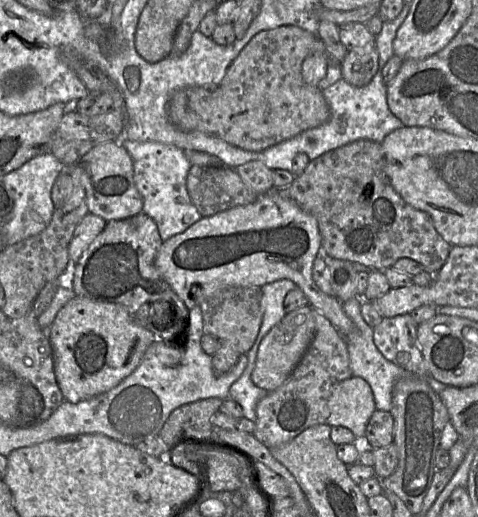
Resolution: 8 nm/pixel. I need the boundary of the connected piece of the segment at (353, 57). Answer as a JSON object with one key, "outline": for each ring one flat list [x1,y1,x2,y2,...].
{"outline":[[375,44,348,50,341,62,343,79,356,87,366,86,379,71,378,59]]}

